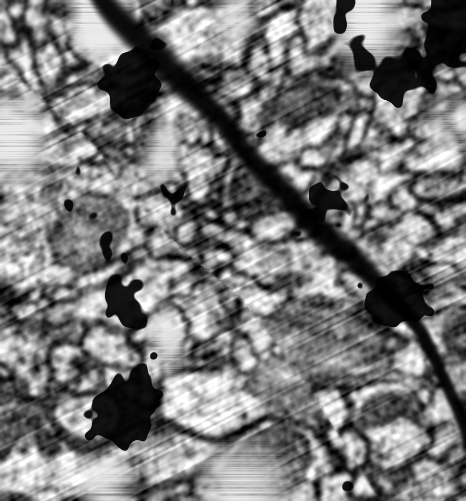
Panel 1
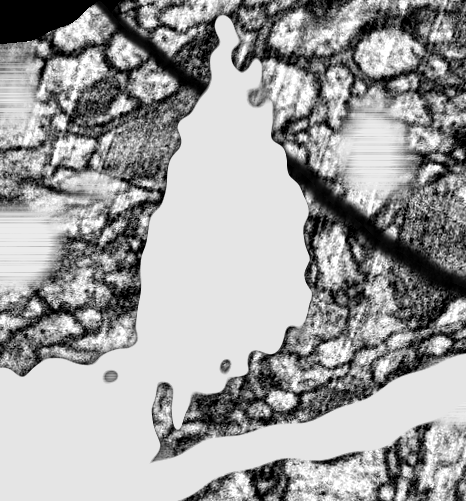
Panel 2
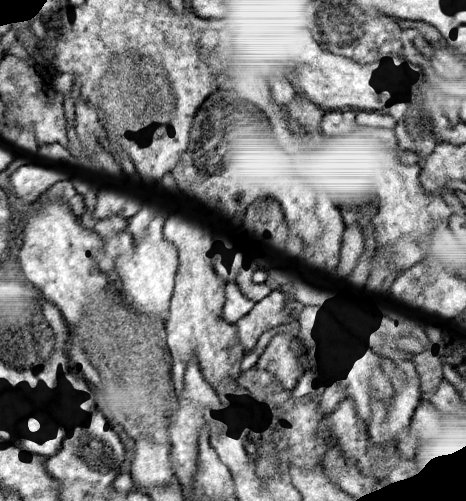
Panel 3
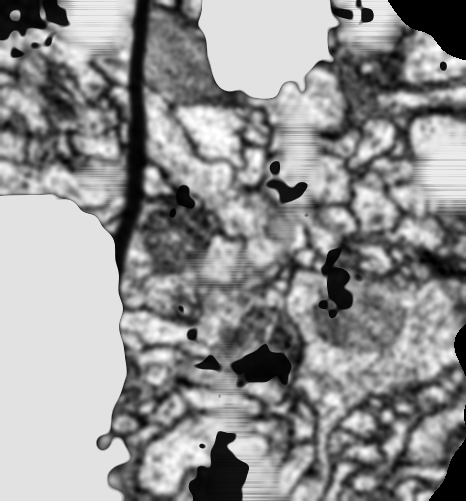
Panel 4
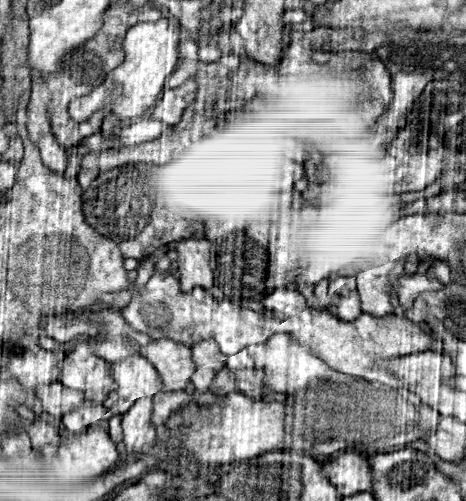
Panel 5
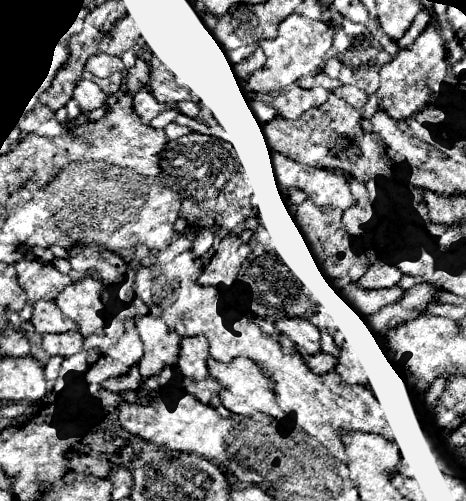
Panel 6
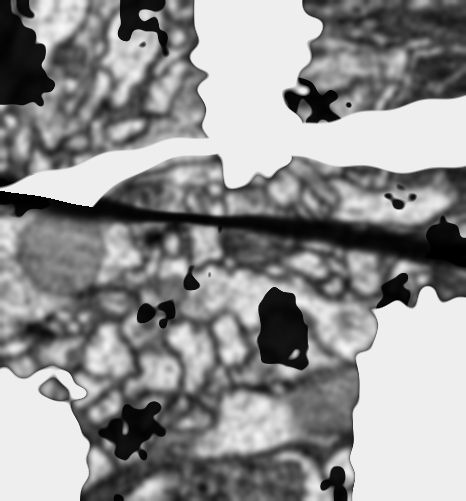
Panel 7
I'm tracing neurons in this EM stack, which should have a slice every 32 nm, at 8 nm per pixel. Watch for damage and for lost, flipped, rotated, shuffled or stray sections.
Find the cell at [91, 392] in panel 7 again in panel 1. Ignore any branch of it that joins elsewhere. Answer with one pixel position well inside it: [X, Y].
[68, 362]

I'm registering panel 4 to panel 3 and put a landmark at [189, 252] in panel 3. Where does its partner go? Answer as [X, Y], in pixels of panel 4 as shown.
[196, 165]

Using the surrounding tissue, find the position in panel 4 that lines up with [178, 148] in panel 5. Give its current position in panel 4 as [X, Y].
[183, 368]

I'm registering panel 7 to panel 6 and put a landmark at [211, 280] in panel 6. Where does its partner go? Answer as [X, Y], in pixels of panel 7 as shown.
[203, 259]

